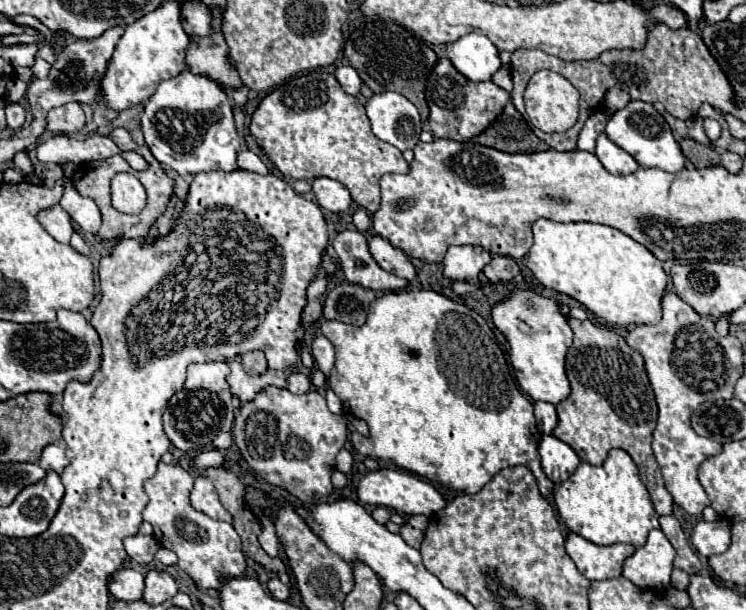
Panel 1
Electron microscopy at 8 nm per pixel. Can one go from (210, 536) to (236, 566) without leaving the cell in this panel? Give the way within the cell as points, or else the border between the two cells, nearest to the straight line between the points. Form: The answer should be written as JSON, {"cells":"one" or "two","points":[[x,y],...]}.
{"cells":"one","points":[[235,567]]}

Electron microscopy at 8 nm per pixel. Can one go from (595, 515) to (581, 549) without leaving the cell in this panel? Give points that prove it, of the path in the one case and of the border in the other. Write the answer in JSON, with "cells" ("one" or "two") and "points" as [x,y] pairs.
{"cells":"two","points":[[571,533],[578,534],[581,538],[601,546],[623,543],[632,544],[636,547]]}

